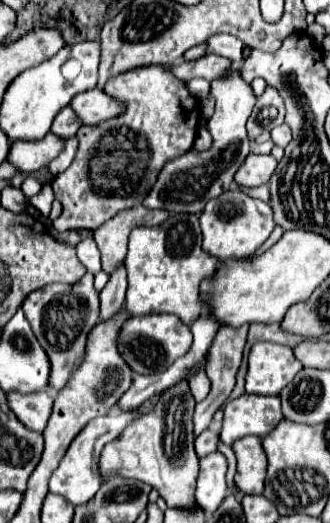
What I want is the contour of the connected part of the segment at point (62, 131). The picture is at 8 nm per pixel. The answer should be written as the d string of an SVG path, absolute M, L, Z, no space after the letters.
M65 107L65 109L61 109L61 113L55 117L51 131L53 131L53 135L67 139L67 137L73 137L79 127L81 127L81 121L79 121L77 115L73 113L73 109L71 109L71 107Z

